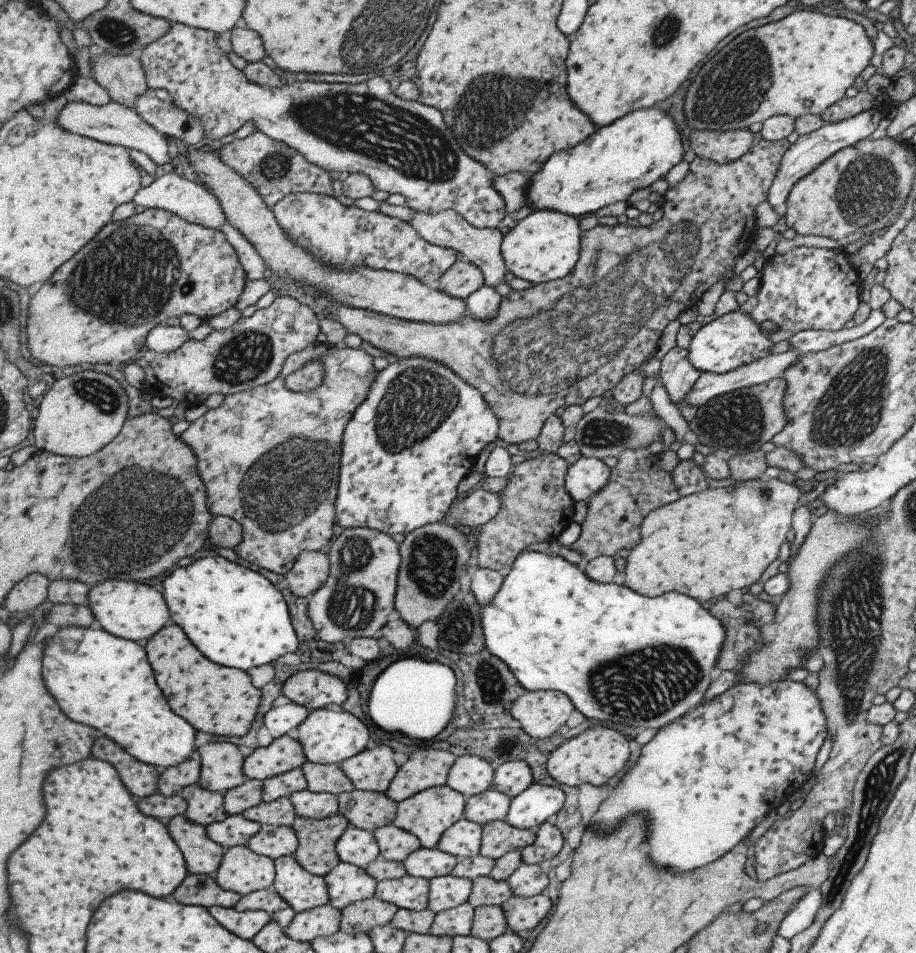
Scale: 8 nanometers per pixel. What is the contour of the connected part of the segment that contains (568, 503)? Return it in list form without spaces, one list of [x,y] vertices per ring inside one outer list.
[[[553,453],[525,458],[511,466],[511,476],[498,494],[499,510],[479,530],[478,567],[492,571],[509,568],[523,548],[535,542],[552,541],[572,521],[574,500],[564,487],[567,467]]]

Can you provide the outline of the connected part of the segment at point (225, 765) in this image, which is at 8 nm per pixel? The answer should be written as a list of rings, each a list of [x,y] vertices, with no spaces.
[[[209,742],[197,748],[197,757],[202,763],[202,778],[198,782],[203,788],[226,794],[231,789],[241,786],[246,780],[246,755],[231,742]]]

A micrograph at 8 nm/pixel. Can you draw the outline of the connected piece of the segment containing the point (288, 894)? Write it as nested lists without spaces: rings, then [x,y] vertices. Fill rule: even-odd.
[[[289,855],[276,860],[276,881],[273,884],[297,914],[330,902],[330,887],[326,877],[314,875]]]

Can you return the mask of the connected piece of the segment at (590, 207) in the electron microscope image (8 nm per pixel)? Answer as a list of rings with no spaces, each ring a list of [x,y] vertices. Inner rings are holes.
[[[657,108],[630,112],[607,126],[598,127],[583,142],[559,152],[554,152],[542,164],[538,172],[528,176],[525,206],[531,210],[550,210],[571,216],[588,216],[607,204],[613,204],[626,198],[638,188],[649,187],[655,180],[664,177],[671,167],[683,160],[683,149],[679,132],[675,130],[671,118]]]

